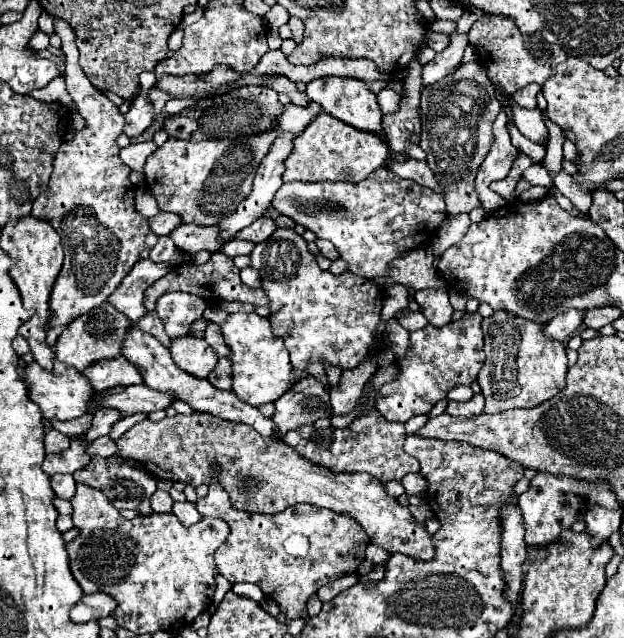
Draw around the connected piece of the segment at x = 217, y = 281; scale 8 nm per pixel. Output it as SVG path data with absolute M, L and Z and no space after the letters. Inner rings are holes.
M213 254L211 260L203 266L195 266L195 264L181 264L181 266L175 266L169 270L169 274L165 274L163 278L159 278L157 282L153 282L147 290L145 290L145 308L147 310L155 310L155 302L161 294L165 292L171 292L171 290L183 290L183 292L191 292L191 294L197 294L201 296L203 300L241 300L241 302L249 302L249 304L255 304L255 306L267 306L267 296L263 292L263 288L249 288L241 282L239 278L239 268L233 266L231 258L225 256L225 254Z

